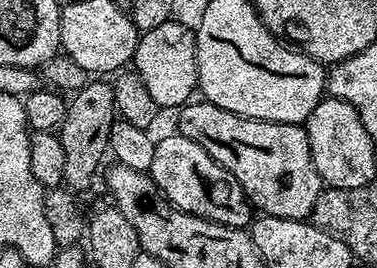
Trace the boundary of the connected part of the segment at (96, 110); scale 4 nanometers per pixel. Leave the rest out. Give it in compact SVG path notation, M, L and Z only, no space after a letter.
M95 78L90 81L90 83L86 84L85 87L74 93L70 97L69 103L67 105L67 116L63 120L63 123L59 125L57 129L57 135L59 137L59 141L61 142L61 146L65 149L65 178L63 179L63 184L66 187L70 188L72 192L76 194L83 194L83 191L86 190L87 187L90 186L91 183L95 180L95 171L99 168L99 163L102 162L103 156L105 160L105 153L108 151L107 143L109 142L109 130L113 126L113 122L117 119L117 113L115 110L115 89L112 87L110 83L102 84L102 79Z

